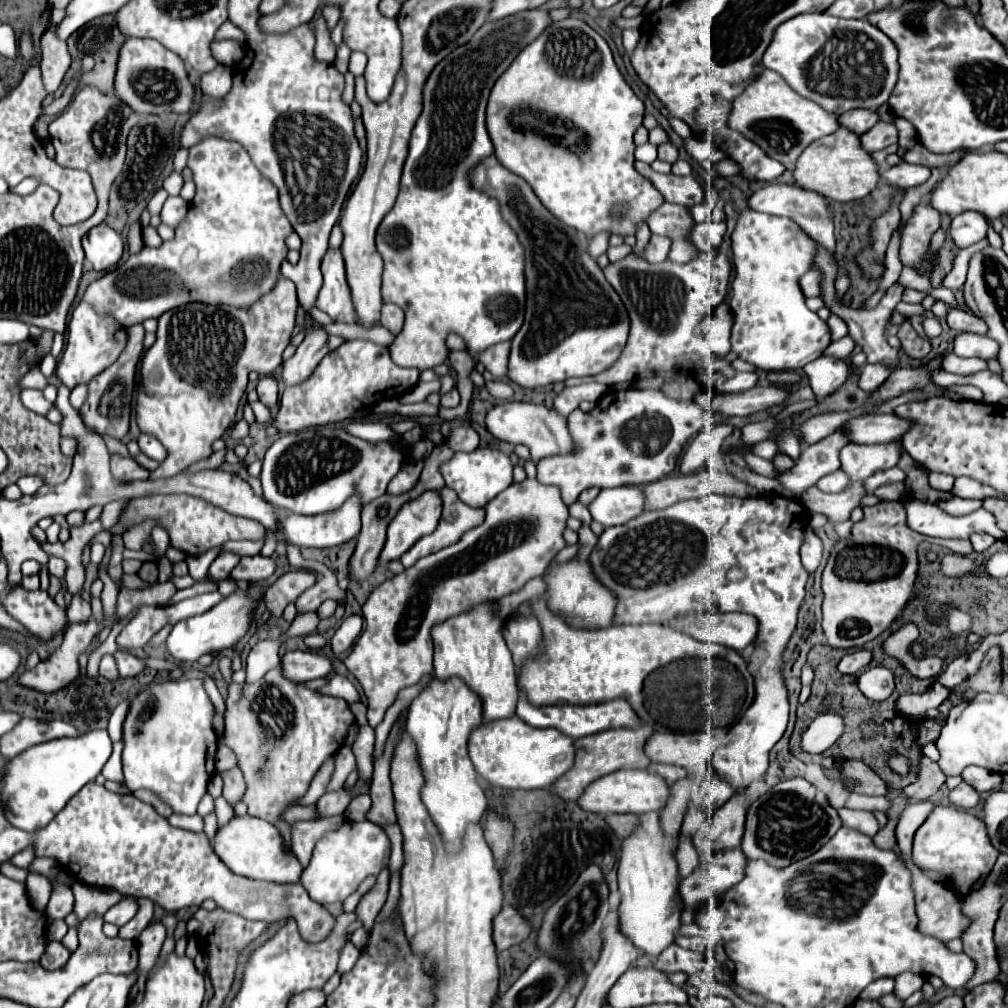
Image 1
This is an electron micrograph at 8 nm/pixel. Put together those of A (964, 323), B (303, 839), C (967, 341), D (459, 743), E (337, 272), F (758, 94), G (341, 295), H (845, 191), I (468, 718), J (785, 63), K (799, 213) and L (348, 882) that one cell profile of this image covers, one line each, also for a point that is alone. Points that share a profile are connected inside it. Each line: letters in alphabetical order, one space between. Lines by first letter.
A
B
C
D I
E G
F
H
J
K
L

